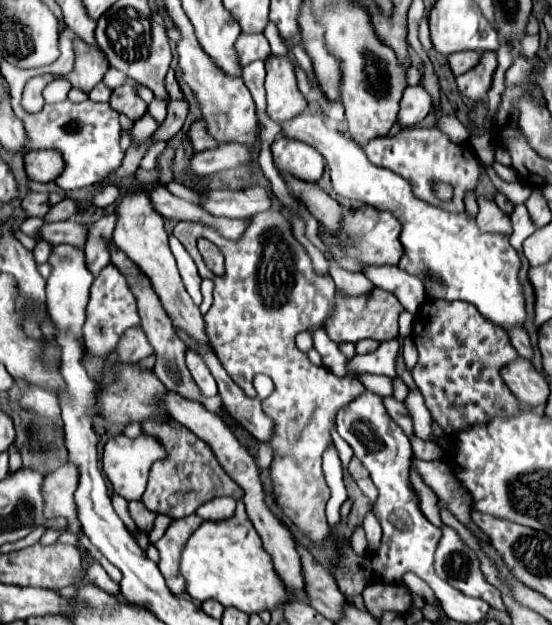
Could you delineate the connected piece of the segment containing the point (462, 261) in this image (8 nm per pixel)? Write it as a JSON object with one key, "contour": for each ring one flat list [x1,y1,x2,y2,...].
{"contour":[[301,112,287,124,281,124,285,138,295,138,317,148,329,164,333,190,339,196,369,204,377,210,387,210,403,224,401,244,405,248,399,268,417,276,429,298,439,300,465,300,473,304,487,320,505,330,525,328,525,290,519,282,521,258,509,244,509,236,501,232,485,232,477,226,477,220,467,210,455,214,433,204,427,204,413,196,411,186,387,168,371,164,363,148,341,134,333,126,327,126,325,118,311,112]]}

